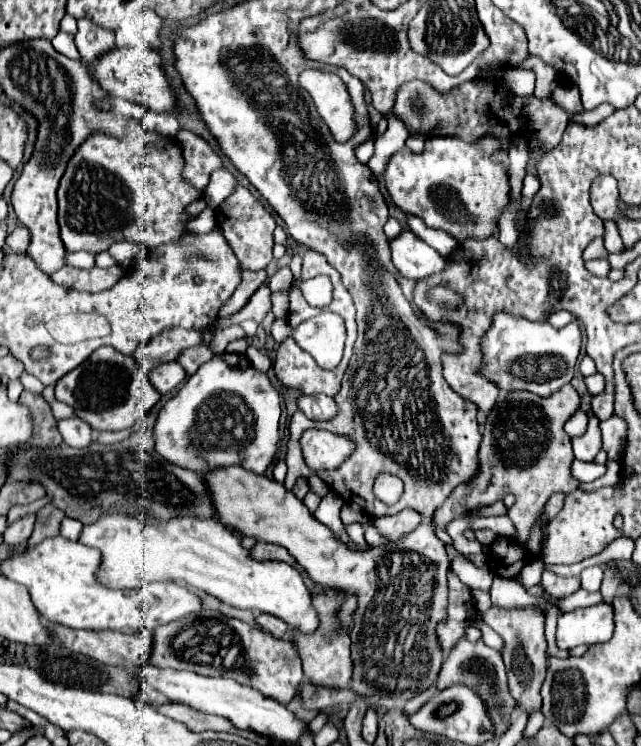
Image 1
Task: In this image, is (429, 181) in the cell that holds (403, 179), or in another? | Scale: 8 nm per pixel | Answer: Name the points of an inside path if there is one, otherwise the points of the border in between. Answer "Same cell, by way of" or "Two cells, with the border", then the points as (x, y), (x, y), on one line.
Same cell, by way of (413, 174)

